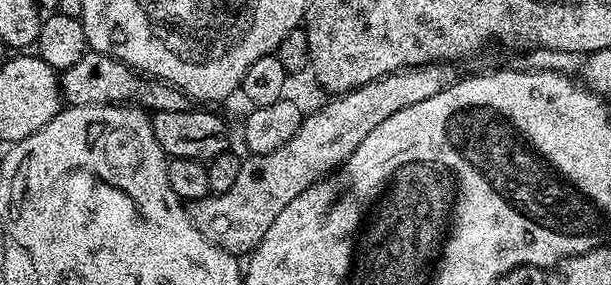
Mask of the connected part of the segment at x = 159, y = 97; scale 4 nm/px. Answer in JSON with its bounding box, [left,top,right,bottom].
[61,51,188,111]

